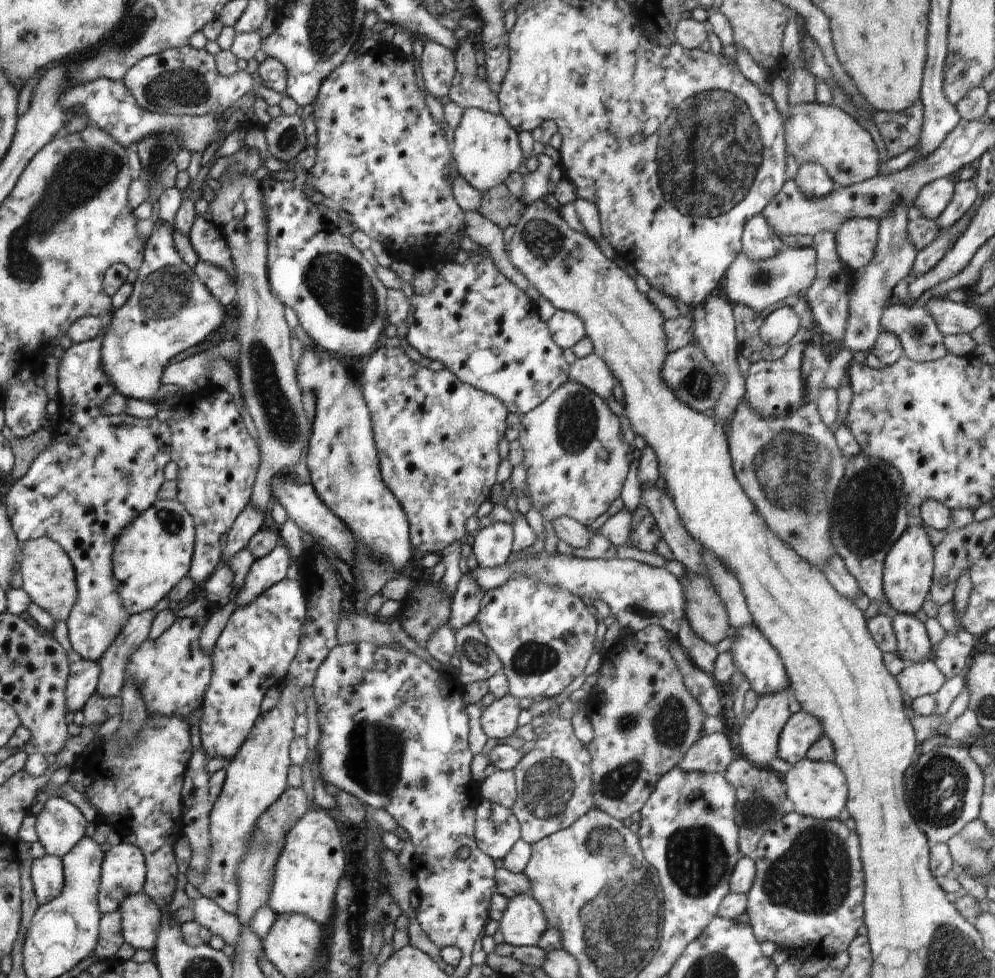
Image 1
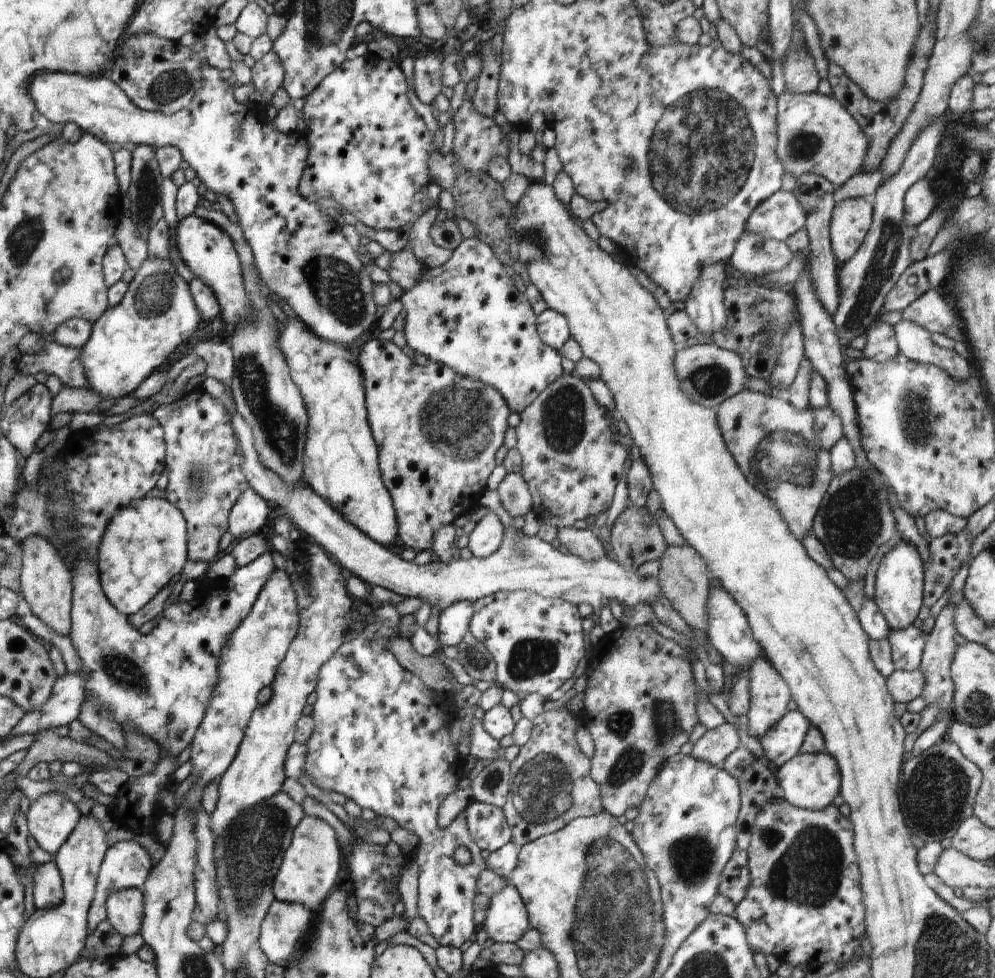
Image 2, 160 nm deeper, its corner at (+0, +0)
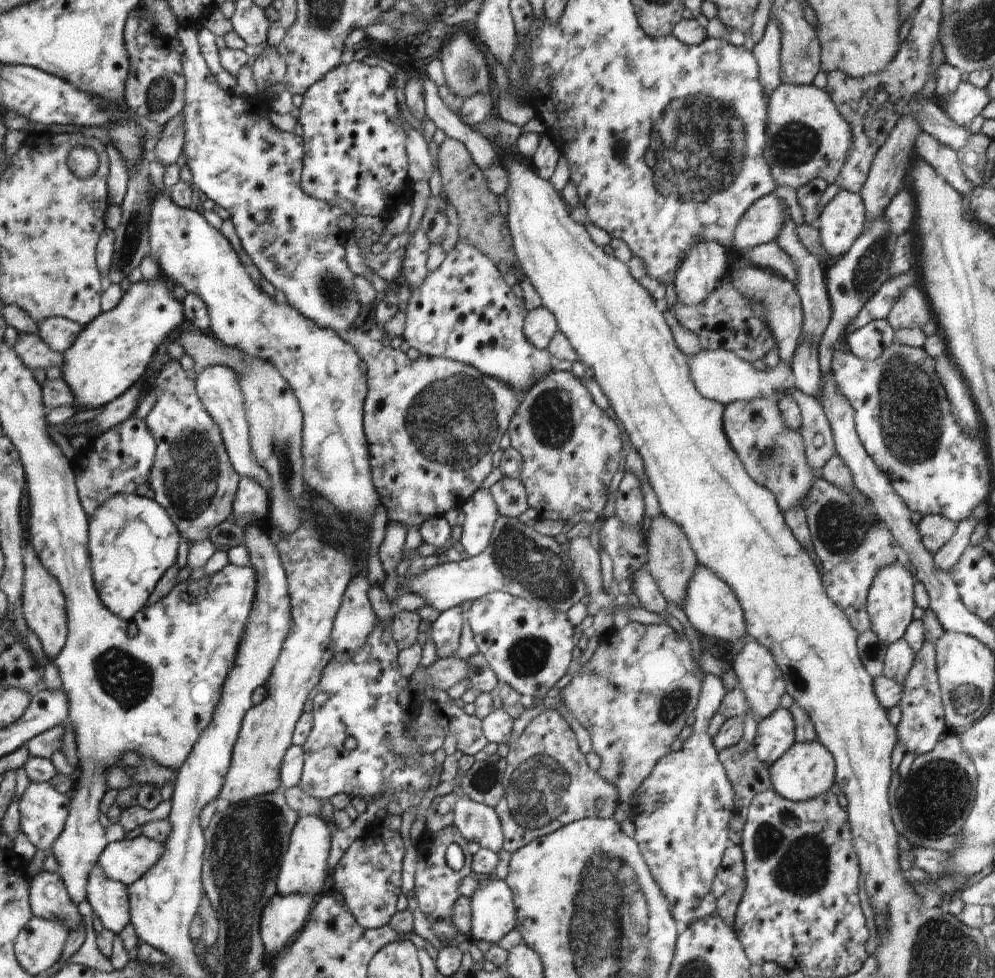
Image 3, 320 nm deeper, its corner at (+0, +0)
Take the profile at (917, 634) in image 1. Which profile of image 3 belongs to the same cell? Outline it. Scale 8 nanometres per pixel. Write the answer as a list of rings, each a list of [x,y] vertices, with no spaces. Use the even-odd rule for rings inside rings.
[[[902,638],[888,645],[884,660],[884,674],[886,678],[896,680],[898,684],[906,681],[910,668],[914,665],[915,653],[910,644]]]

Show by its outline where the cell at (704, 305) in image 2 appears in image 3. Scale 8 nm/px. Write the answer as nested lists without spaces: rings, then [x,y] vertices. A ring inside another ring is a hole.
[[[696,242],[686,252],[674,278],[674,290],[684,306],[702,304],[723,282],[727,253],[716,242]]]

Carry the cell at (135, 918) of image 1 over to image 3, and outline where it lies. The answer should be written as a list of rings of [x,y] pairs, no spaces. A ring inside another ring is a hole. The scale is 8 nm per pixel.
[[[98,863],[90,870],[88,890],[88,904],[106,929],[118,935],[131,923],[129,889],[106,878]]]

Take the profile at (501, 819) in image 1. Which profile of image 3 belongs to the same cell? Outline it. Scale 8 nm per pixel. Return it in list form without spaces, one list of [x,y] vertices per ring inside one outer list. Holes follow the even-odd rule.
[[[460,779],[455,780],[453,794],[456,794],[456,804],[454,804],[454,822],[453,825],[458,828],[458,831],[468,842],[475,842],[480,844],[480,847],[488,849],[493,852],[499,852],[503,848],[504,834],[502,833],[502,826],[495,808],[487,805],[476,803],[470,800],[460,788]]]

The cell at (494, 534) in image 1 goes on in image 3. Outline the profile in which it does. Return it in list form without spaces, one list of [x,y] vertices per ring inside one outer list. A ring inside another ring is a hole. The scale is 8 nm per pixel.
[[[480,488],[461,508],[466,515],[460,542],[468,556],[474,557],[490,544],[499,513],[489,490]]]

